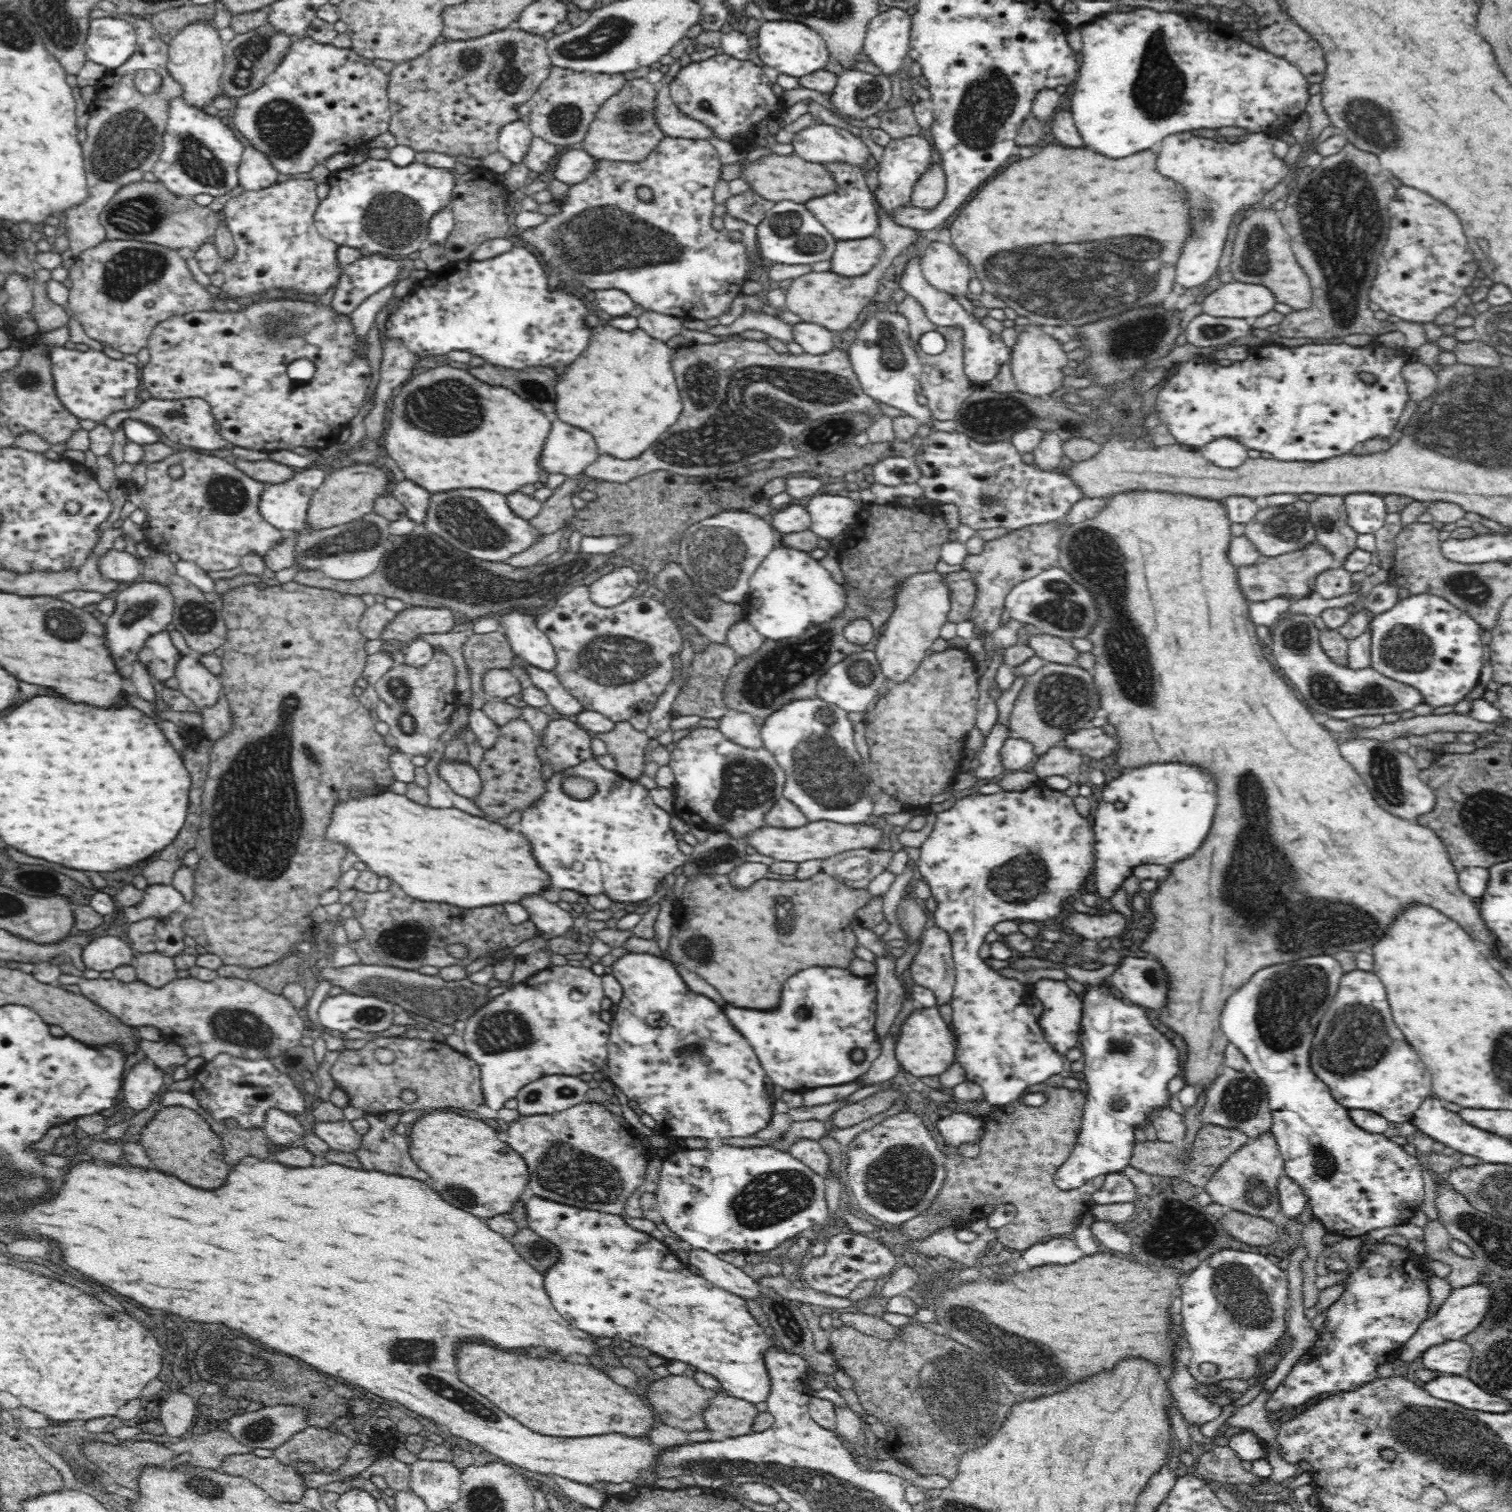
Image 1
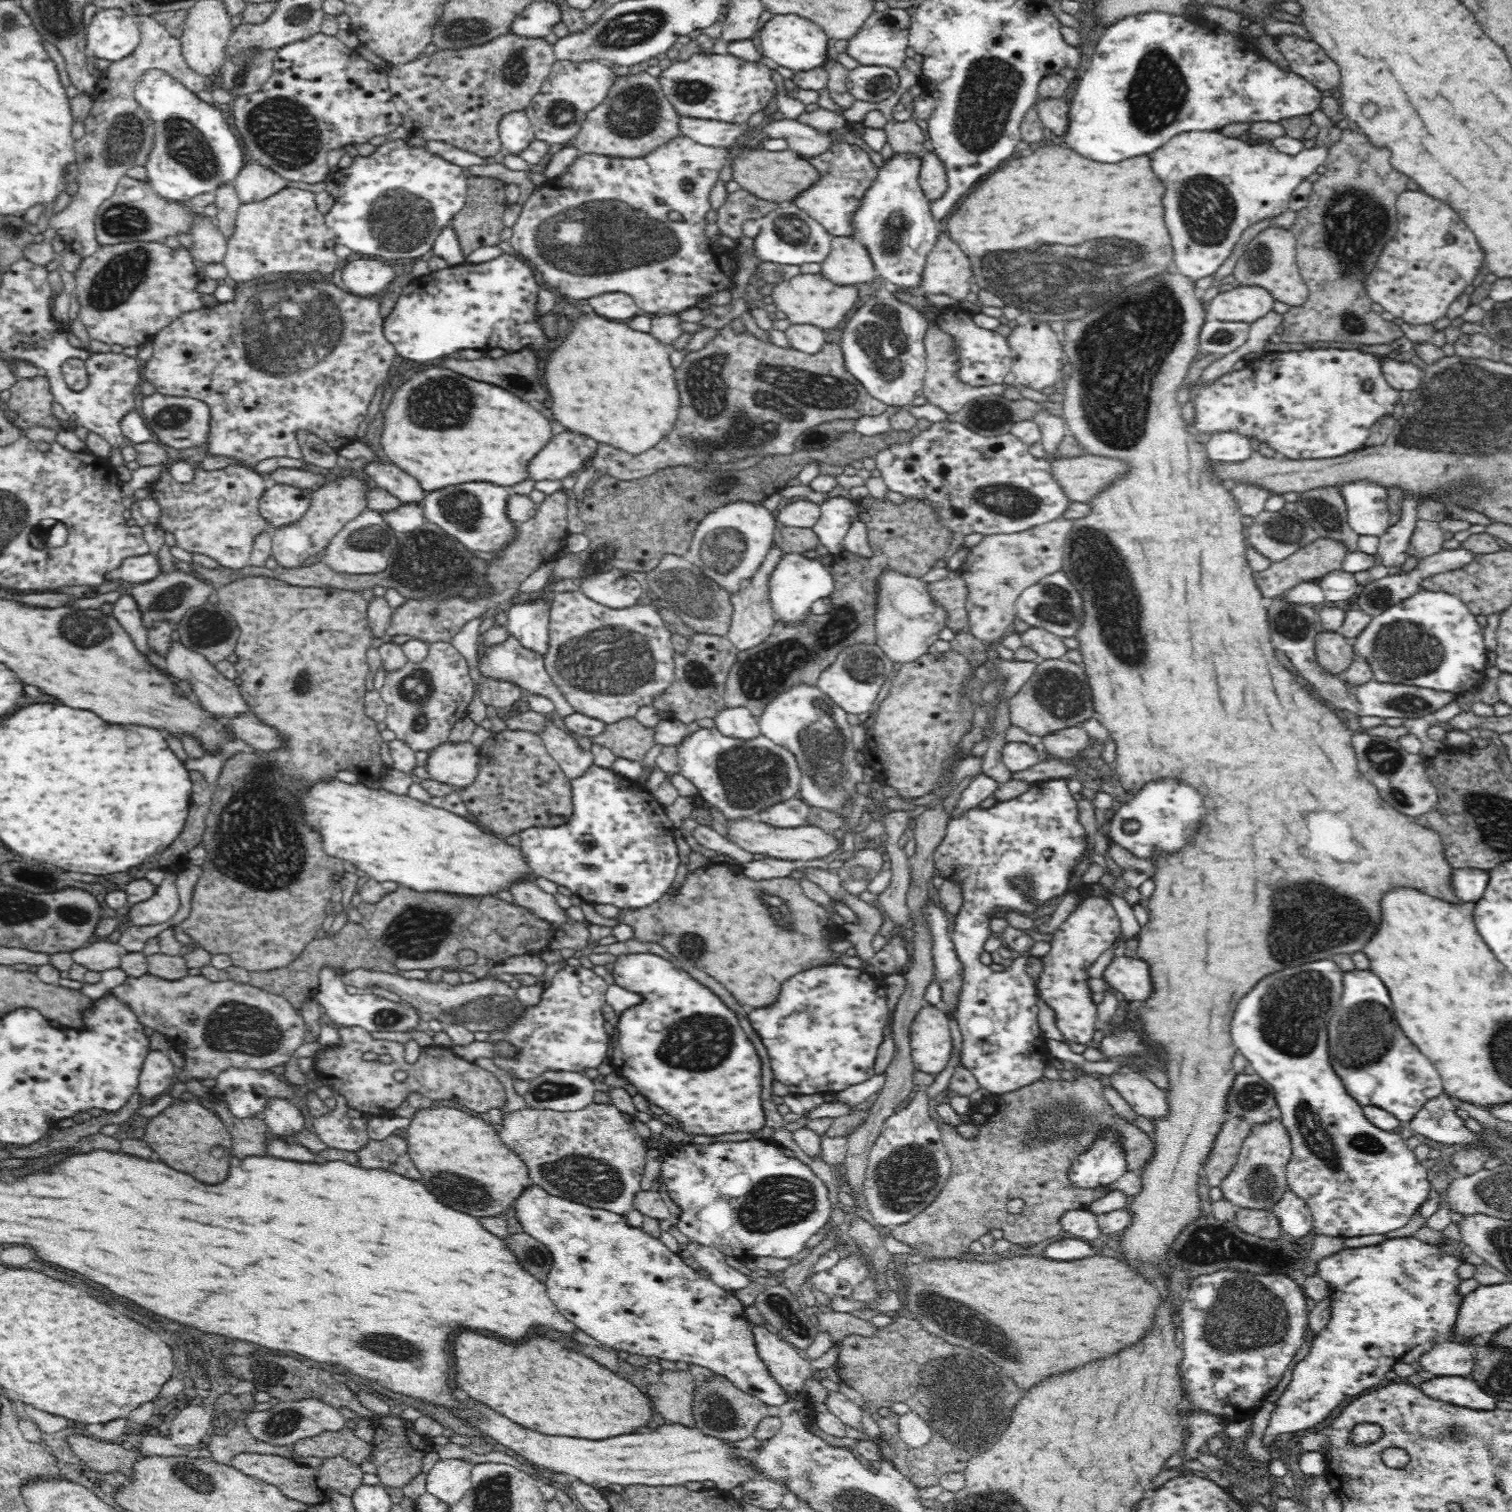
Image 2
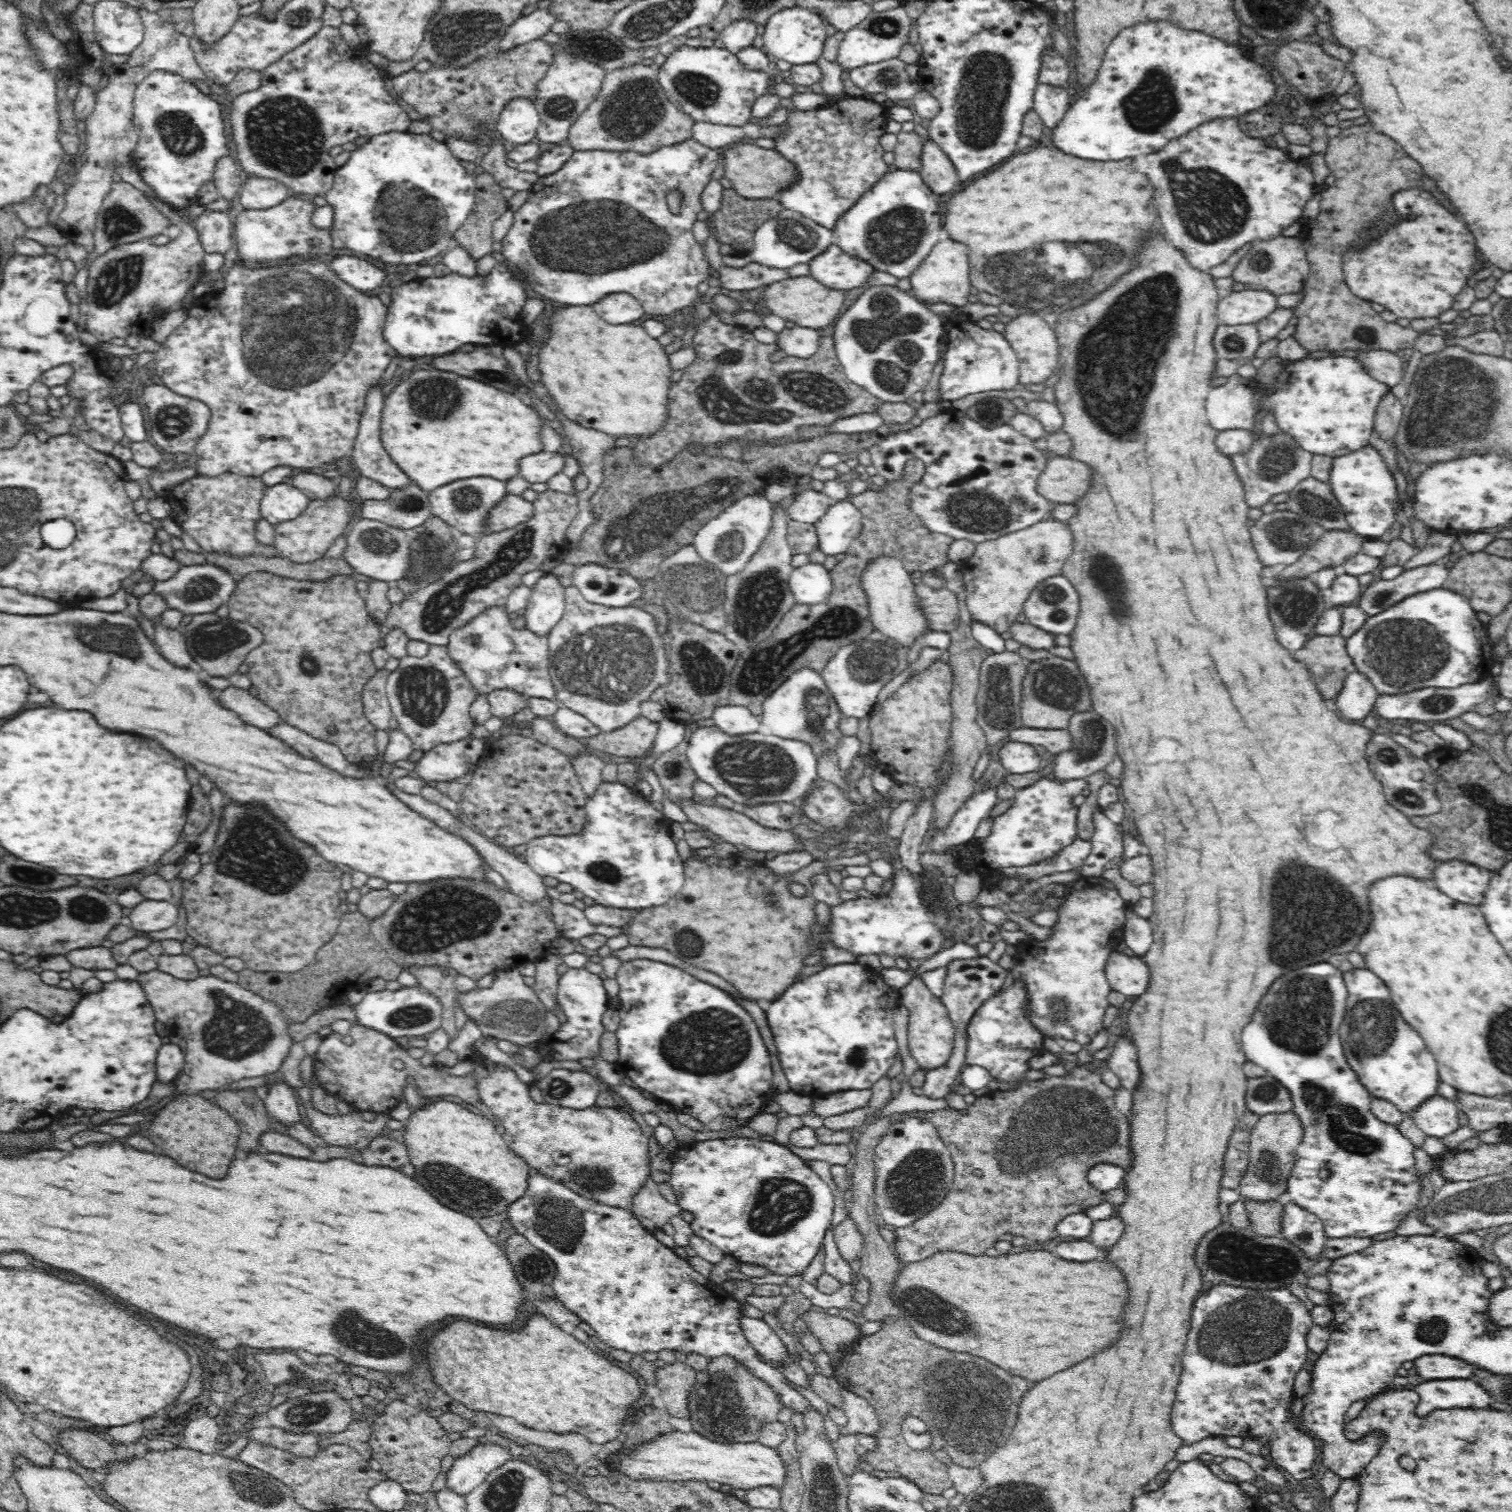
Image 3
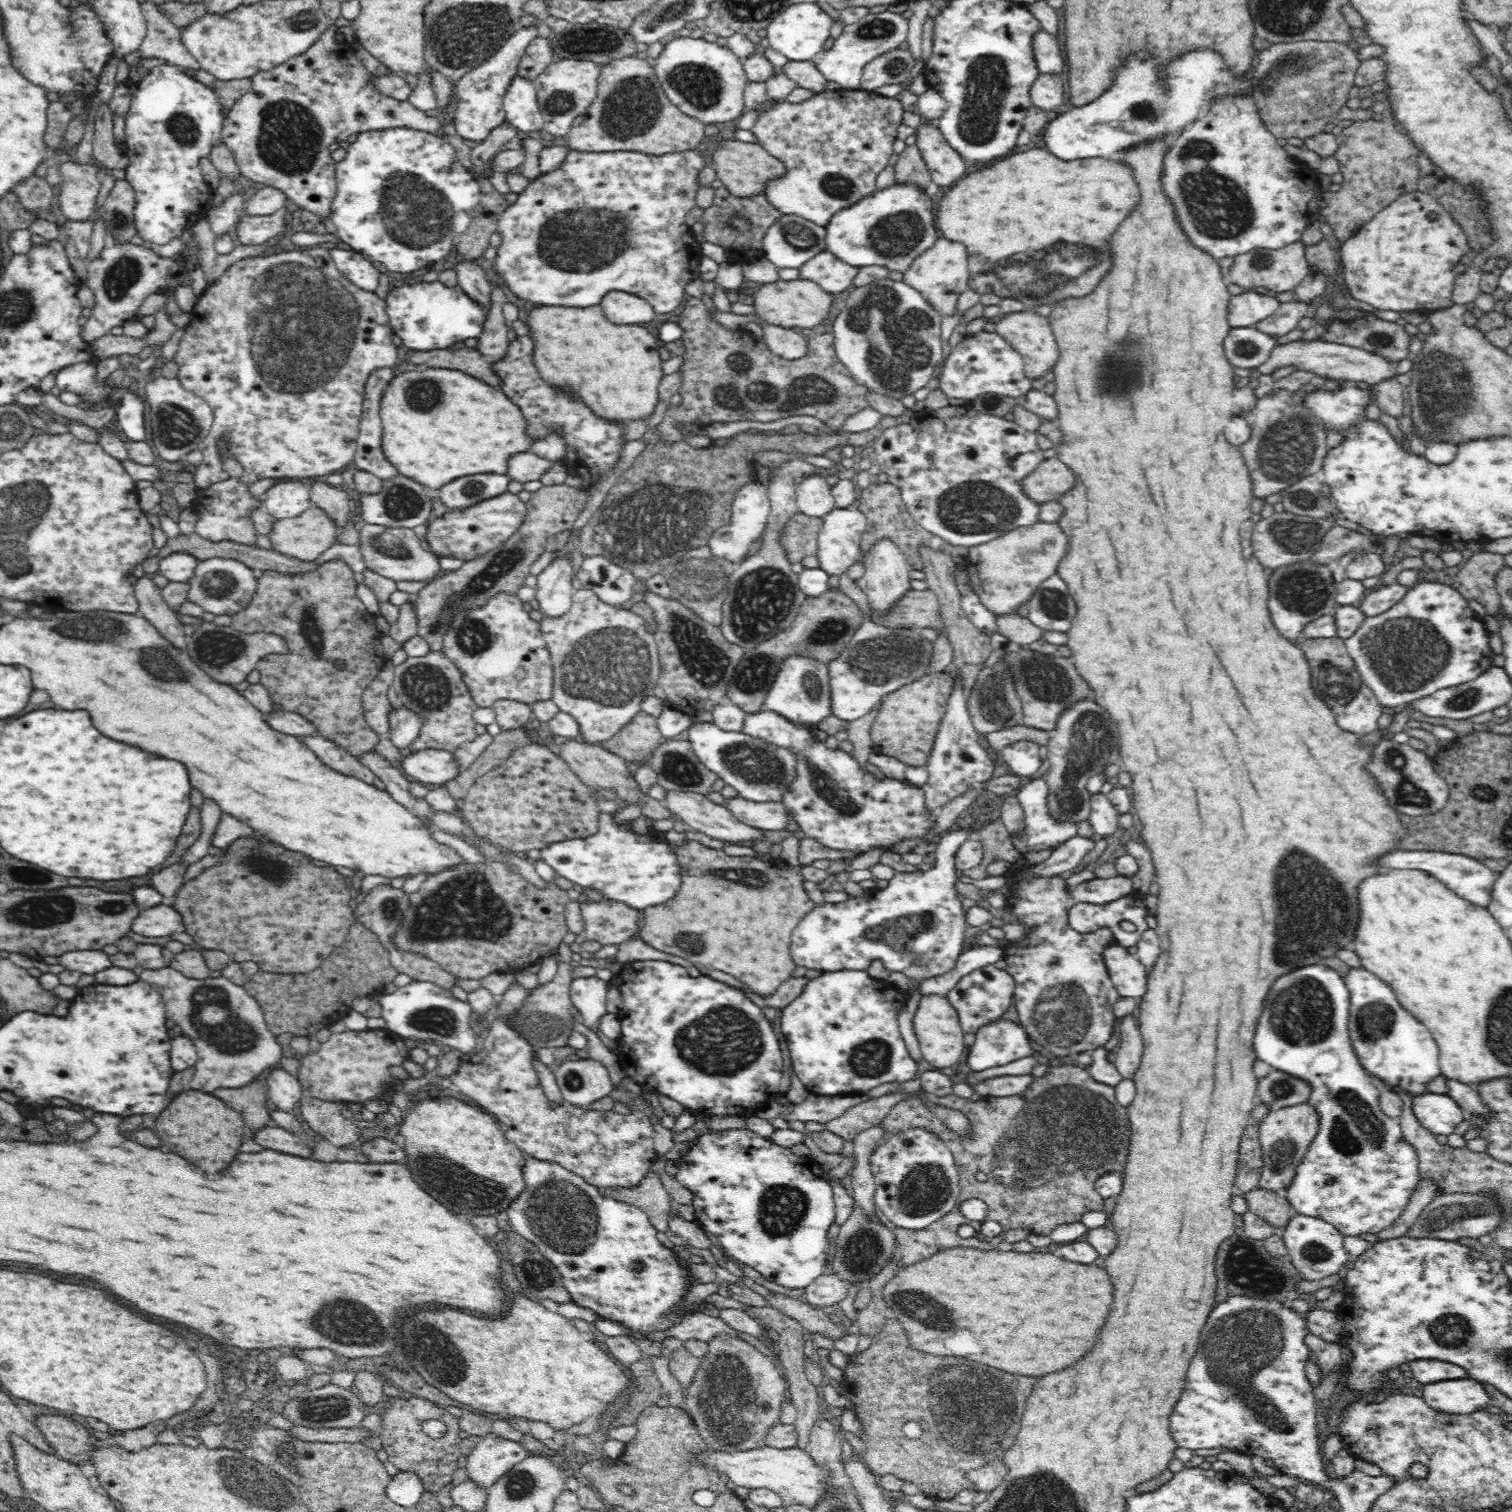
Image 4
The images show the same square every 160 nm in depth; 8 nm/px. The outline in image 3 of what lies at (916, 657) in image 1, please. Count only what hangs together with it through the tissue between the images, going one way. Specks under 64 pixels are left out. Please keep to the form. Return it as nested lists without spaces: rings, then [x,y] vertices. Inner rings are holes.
[[[878,558],[868,566],[864,576],[862,585],[866,588],[874,628],[896,642],[898,648],[912,648],[916,642],[924,640],[933,630],[932,622],[922,608],[922,599],[906,565],[894,558]]]

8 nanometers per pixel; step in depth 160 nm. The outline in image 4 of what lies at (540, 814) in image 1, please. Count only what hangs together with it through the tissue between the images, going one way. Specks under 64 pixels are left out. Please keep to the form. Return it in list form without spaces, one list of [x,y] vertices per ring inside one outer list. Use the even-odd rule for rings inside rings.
[[[618,806],[612,810],[599,810],[595,834],[550,842],[538,849],[536,860],[550,866],[555,875],[602,894],[607,901],[622,903],[642,912],[674,898],[680,890],[684,871],[674,845],[648,833],[634,832],[632,820],[635,818],[620,817],[623,811]]]

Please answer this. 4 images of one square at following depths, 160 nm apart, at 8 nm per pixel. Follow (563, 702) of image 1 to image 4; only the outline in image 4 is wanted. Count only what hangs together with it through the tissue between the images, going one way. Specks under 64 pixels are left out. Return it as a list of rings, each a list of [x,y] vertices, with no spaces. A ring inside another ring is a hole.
[[[498,595],[481,608],[466,611],[456,617],[445,634],[443,650],[446,657],[459,669],[477,706],[492,706],[500,698],[518,699],[529,705],[552,698],[556,681],[539,622],[530,618],[515,595]]]

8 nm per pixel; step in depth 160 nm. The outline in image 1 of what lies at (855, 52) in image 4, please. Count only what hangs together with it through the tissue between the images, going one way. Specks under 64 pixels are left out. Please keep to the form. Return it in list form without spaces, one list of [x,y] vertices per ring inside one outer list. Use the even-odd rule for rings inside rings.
[[[893,7],[881,12],[867,26],[864,54],[886,76],[898,74],[909,53],[912,15]]]

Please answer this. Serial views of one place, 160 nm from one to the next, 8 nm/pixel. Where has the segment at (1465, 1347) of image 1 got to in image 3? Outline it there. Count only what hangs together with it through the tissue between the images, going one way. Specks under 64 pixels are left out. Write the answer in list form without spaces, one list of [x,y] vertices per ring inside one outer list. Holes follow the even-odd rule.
[[[1426,1354],[1414,1360],[1416,1370],[1426,1380],[1438,1378],[1470,1378],[1474,1372],[1474,1363],[1446,1354]]]

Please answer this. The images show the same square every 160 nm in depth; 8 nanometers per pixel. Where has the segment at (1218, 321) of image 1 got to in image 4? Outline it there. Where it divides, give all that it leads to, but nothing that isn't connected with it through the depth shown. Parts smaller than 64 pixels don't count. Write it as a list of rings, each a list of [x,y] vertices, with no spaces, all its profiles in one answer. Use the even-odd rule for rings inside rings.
[[[1255,326],[1232,328],[1224,338],[1224,354],[1238,368],[1256,369],[1268,360],[1275,342]]]

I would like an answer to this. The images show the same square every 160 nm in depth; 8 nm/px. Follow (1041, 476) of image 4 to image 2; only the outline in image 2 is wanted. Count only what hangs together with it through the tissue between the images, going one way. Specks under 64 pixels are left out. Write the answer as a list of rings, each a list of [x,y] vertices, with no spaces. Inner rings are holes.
[[[1086,454],[1052,459],[1051,469],[1072,501],[1090,503],[1116,480],[1124,478],[1130,472],[1130,464],[1122,458]]]

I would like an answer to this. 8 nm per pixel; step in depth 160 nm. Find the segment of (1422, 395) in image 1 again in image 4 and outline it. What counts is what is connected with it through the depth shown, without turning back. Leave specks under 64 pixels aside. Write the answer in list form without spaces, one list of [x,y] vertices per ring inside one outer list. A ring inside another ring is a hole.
[[[1314,339],[1313,341],[1286,343],[1275,346],[1268,360],[1256,368],[1257,373],[1270,374],[1272,368],[1278,366],[1296,365],[1297,369],[1313,371],[1317,375],[1333,375],[1333,378],[1348,378],[1369,383],[1370,385],[1394,379],[1396,375],[1396,361],[1390,360],[1381,354],[1372,354],[1366,350],[1354,348],[1348,345],[1324,342]]]

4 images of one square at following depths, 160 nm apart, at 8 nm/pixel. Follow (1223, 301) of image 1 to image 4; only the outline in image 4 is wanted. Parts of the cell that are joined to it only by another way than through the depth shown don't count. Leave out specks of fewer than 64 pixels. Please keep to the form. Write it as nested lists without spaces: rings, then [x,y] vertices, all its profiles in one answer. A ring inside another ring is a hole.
[[[1245,290],[1232,295],[1228,302],[1228,322],[1232,328],[1254,326],[1264,318],[1271,316],[1279,307],[1276,297]]]

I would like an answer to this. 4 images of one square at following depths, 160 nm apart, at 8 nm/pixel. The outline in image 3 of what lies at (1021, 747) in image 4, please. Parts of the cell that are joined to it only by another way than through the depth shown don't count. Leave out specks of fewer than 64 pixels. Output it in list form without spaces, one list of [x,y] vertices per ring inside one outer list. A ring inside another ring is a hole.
[[[1004,740],[997,757],[1002,766],[1012,774],[1026,774],[1040,768],[1040,755],[1033,745],[1024,742]]]

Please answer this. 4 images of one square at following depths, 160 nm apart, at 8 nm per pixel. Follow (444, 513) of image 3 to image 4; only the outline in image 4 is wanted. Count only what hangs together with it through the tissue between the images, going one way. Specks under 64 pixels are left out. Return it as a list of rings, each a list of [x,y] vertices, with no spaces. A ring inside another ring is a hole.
[[[474,474],[458,478],[435,492],[448,508],[448,513],[456,514],[473,508],[479,502],[504,494],[510,481],[500,474]]]

